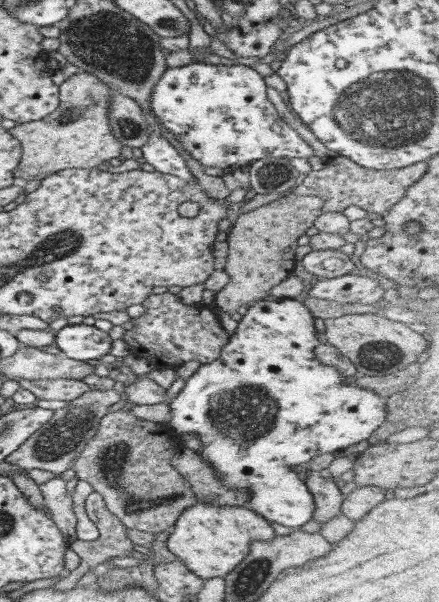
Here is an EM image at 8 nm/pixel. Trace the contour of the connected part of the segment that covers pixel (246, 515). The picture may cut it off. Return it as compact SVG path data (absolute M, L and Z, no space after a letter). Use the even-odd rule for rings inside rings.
M196 502L178 517L168 537L168 549L197 577L225 577L249 554L253 541L271 541L275 536L269 520L247 505L221 506Z

